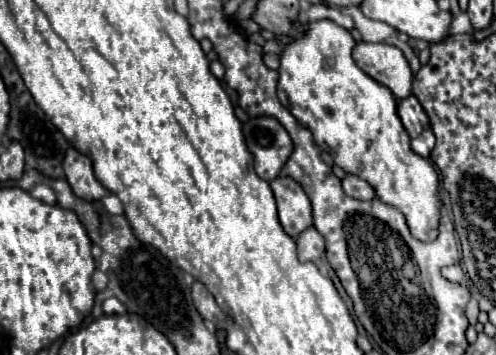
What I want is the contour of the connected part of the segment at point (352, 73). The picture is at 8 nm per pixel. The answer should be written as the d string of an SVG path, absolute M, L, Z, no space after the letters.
M318 20L312 24L294 24L298 38L288 44L280 56L280 80L278 80L278 98L280 102L292 110L292 114L298 118L298 122L312 130L314 142L332 154L334 164L340 166L348 174L356 174L362 180L366 180L374 192L376 198L384 204L390 204L398 208L406 224L410 228L410 234L416 240L432 242L438 236L440 226L440 176L434 164L430 164L426 158L418 156L410 148L410 138L398 118L396 112L396 98L394 94L368 74L364 74L356 62L352 60L352 48L356 40L350 36L350 32L332 20Z

